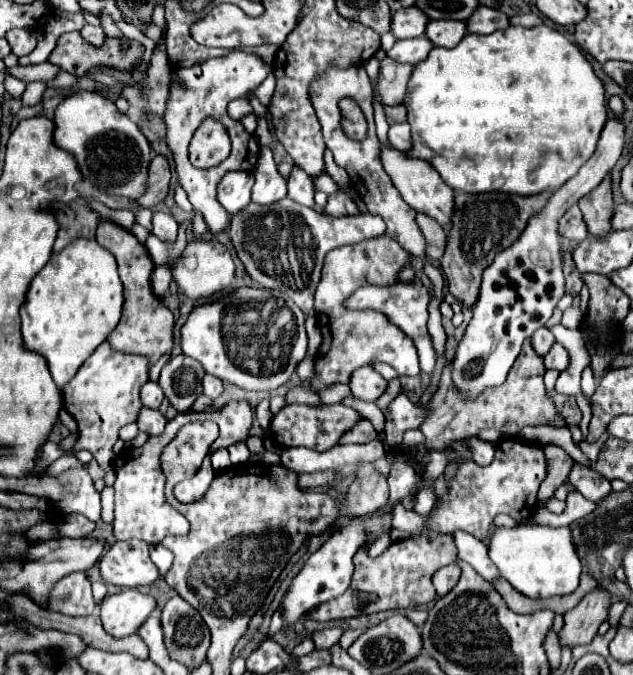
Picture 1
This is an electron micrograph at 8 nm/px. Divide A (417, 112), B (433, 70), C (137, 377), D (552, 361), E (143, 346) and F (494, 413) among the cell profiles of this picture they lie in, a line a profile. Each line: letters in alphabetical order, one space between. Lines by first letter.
A B
C
D
E
F

